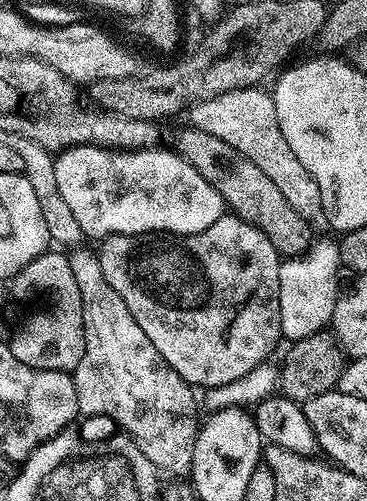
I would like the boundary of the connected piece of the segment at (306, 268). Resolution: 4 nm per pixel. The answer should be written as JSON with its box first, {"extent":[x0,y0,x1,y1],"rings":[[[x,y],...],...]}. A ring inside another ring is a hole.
{"extent":[279,241,341,343],"rings":[[[314,241],[305,255],[282,261],[279,268],[279,316],[282,339],[290,343],[298,342],[326,329],[332,323],[335,304],[339,297],[337,270],[341,269],[341,248],[336,241]]]}

